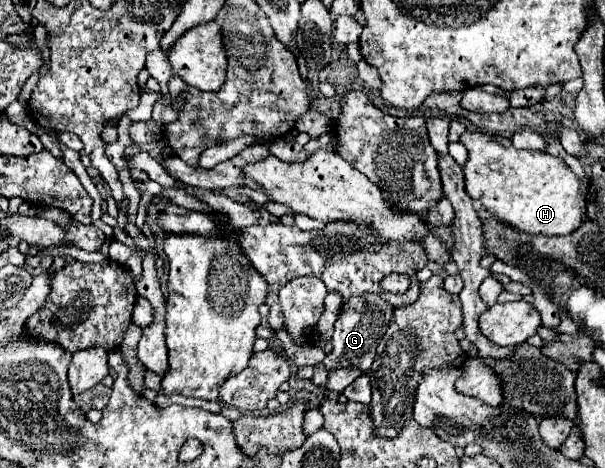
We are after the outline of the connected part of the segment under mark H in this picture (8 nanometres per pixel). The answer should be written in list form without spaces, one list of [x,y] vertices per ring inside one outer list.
[[[480,131],[462,133],[460,143],[468,149],[468,161],[462,167],[468,195],[474,201],[480,201],[484,205],[484,209],[488,209],[500,221],[506,221],[506,225],[512,225],[522,233],[546,235],[546,237],[550,237],[550,235],[568,235],[574,229],[578,229],[578,225],[582,223],[582,217],[584,217],[584,205],[586,205],[584,197],[586,195],[580,187],[578,177],[568,169],[568,165],[562,159],[556,159],[548,153],[514,149],[510,139],[500,137],[500,135],[480,133]]]

